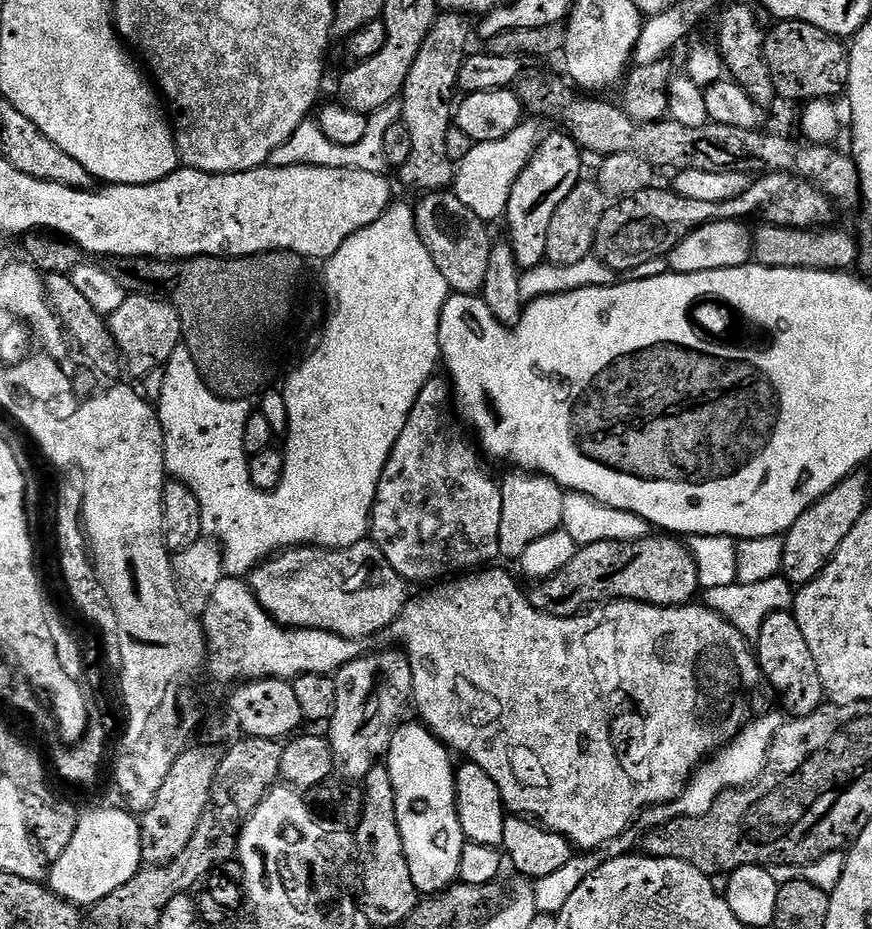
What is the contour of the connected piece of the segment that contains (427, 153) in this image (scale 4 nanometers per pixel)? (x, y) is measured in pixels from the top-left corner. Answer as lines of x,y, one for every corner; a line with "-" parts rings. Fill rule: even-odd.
445,11
436,17
430,34
426,34
426,42
422,42
422,50
418,50
418,58
414,58
414,66
410,66
410,74
406,77
406,86
402,93
402,122
406,130
410,130
410,158
407,164
398,170
400,180
416,194
442,192
453,187
457,165
447,156
447,134
454,126
454,101
458,96
458,74
462,70
462,62
469,55
468,39
474,36
474,24
462,12

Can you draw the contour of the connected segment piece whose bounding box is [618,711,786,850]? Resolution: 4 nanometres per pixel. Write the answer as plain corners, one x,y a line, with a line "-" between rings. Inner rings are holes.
779,711
772,712
769,716
753,719
745,728
740,731
740,735
732,741
726,748
720,749
715,756
711,757
710,762
705,763
688,781
688,787
684,789
682,795
671,804
662,804
654,808
646,808
635,820
632,821
632,827
627,828
621,834
618,841
619,847
624,850
632,850
632,848
641,843
643,837
650,832
655,832
658,828
663,828
665,824
669,824
672,820
676,820
679,816
686,818
698,818
702,814
706,814
706,810
710,810
710,806
714,806
716,799
724,792
729,792
732,788
746,788
749,784
753,784
757,778
763,774
764,767
768,761
768,751
774,742
774,738
778,734
778,730
786,722
785,717

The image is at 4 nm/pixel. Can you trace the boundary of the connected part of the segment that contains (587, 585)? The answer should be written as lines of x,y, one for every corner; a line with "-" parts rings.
649,534
643,540
634,542
585,544
574,554
567,568
558,570
558,574
543,583
533,583
528,592
528,600
539,612
551,616
574,616
589,606
617,600
636,600
640,604
653,604
659,608
681,608
683,604
691,604
697,599
696,592
699,593
701,587
698,566
692,557
691,547
687,543
679,542
684,543
668,534

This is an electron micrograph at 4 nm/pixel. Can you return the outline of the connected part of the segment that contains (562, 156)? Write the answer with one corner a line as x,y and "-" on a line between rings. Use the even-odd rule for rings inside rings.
549,134
537,146
529,164
514,182
506,221
508,220
508,232
512,235
510,237
512,253
521,270
536,268
545,263
546,234
550,234
550,221
554,219
554,210
562,206
566,194
570,194
570,190
574,190
574,186
580,183
582,179
580,171
584,168
583,158
585,159
580,145
571,136

